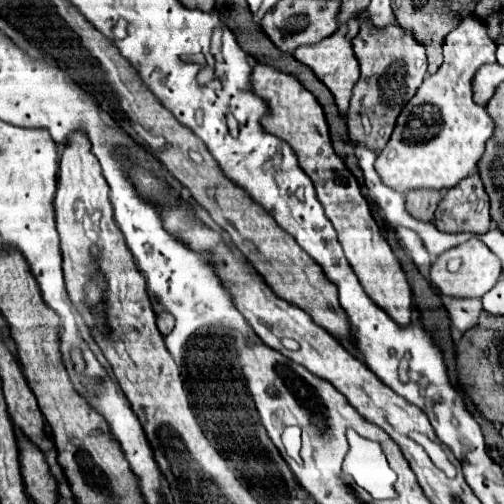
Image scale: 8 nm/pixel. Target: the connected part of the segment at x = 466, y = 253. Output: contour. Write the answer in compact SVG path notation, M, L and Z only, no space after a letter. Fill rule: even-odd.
M472 237L470 241L458 245L458 247L452 247L450 251L444 251L442 255L436 257L434 265L432 265L432 271L430 271L430 281L434 287L440 289L442 295L452 295L452 297L482 297L486 291L490 291L498 277L502 273L502 263L500 259L478 239L478 237ZM452 257L460 257L462 259L462 267L456 271L456 273L450 273L446 263L452 259Z

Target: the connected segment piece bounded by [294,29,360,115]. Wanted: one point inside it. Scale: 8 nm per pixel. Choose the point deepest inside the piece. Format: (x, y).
(332, 59)

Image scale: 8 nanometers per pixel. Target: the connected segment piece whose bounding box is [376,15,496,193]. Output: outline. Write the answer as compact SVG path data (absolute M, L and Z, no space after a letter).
M468 15L466 19L460 21L460 25L452 33L448 33L444 41L442 67L434 75L428 75L422 81L416 95L406 103L406 107L398 115L388 145L378 153L376 171L388 187L400 193L408 193L410 189L418 189L418 187L450 189L478 169L478 159L482 157L486 141L490 139L490 135L494 135L494 121L490 119L488 107L478 105L474 101L472 81L476 71L488 63L496 63L496 43L488 37L484 21L478 19L476 15Z

